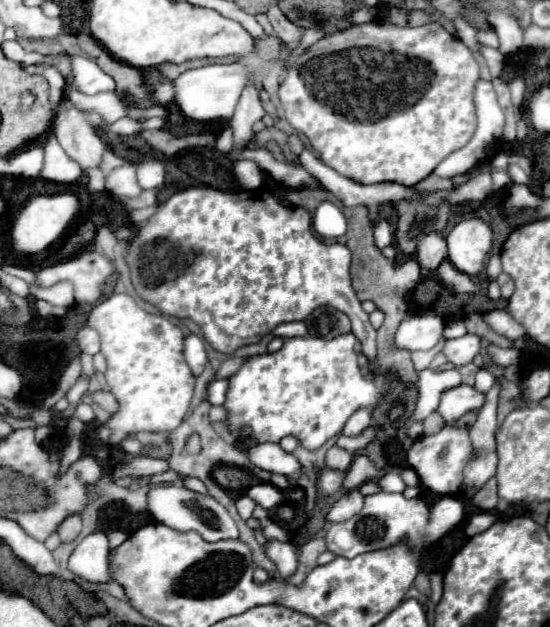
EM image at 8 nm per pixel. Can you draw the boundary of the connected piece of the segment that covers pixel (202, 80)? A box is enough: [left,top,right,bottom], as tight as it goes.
[173,62,251,120]

